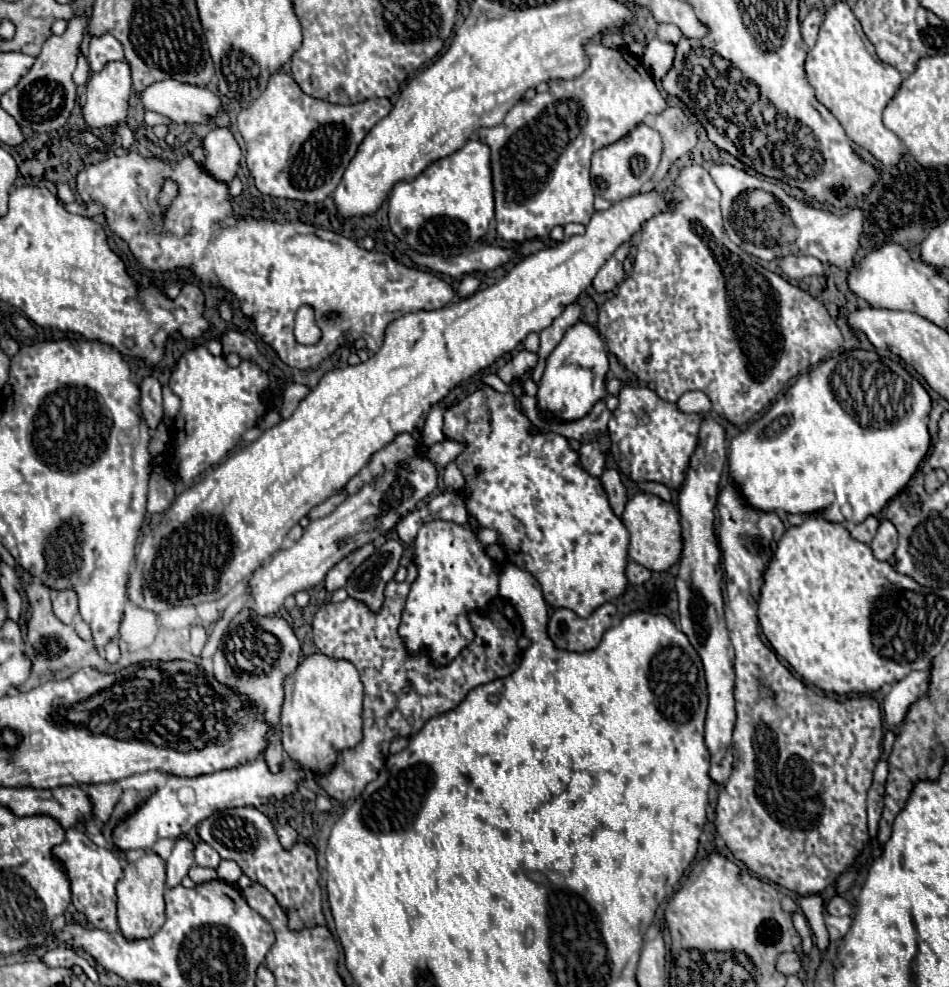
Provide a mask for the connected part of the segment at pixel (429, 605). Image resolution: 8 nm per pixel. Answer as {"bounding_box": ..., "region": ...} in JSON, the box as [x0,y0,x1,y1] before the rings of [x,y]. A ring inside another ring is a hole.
{"bounding_box":[399,521,499,665],"region":[[[433,521],[419,529],[415,541],[415,563],[419,575],[411,585],[403,609],[399,635],[405,639],[405,647],[411,653],[429,647],[431,659],[445,665],[473,641],[469,611],[485,611],[489,599],[499,595],[497,571],[491,557],[485,553],[485,545],[475,537],[475,533],[451,521]]]}

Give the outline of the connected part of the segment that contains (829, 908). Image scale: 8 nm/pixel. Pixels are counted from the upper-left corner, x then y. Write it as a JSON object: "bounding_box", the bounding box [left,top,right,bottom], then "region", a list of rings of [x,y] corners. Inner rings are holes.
{"bounding_box":[825,895,853,915],"region":[[[833,895],[833,897],[825,903],[825,911],[827,911],[829,915],[853,915],[851,905],[849,905],[843,897],[839,897],[839,895]]]}

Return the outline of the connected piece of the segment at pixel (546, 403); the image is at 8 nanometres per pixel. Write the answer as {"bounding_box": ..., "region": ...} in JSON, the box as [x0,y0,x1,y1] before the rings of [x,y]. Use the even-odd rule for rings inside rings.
{"bounding_box":[537,321,609,421],"region":[[[577,321],[565,331],[561,343],[553,349],[553,353],[547,359],[547,367],[543,371],[543,379],[539,383],[537,393],[539,409],[551,411],[563,421],[581,419],[581,415],[587,415],[593,409],[593,403],[597,403],[607,395],[605,389],[607,371],[609,361],[603,337],[589,323]]]}

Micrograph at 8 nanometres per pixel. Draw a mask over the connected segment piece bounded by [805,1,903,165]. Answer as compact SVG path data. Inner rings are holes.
M837 1L827 7L817 43L807 53L805 73L815 89L817 99L839 119L847 135L857 145L871 151L883 165L899 163L903 155L903 143L883 125L881 113L889 99L897 93L903 75L877 57L873 43L865 37L859 21L845 1Z

